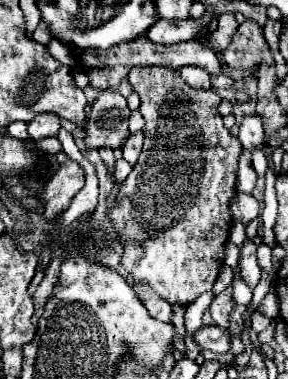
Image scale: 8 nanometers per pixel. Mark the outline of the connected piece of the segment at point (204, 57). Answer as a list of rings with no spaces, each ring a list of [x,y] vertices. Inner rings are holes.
[[[142,35],[142,37],[136,37],[134,41],[126,41],[122,45],[116,45],[114,49],[106,49],[106,51],[86,49],[86,51],[76,51],[76,53],[78,53],[78,61],[80,61],[82,69],[90,75],[90,85],[96,89],[116,87],[128,75],[128,71],[136,65],[162,65],[162,67],[176,69],[176,71],[180,71],[186,65],[194,65],[194,67],[206,69],[210,75],[222,73],[222,63],[216,57],[216,53],[202,47],[196,39],[186,41],[186,43],[174,43],[174,45],[156,45]]]

